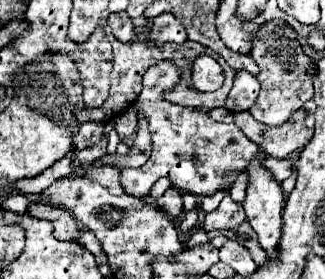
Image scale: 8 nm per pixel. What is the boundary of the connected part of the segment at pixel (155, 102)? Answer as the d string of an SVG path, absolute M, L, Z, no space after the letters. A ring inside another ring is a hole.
M160 60L150 66L142 76L142 92L134 104L150 122L152 154L142 168L126 168L120 174L126 194L146 198L158 178L166 176L172 184L184 192L198 196L212 196L218 190L228 192L236 182L236 176L246 170L250 160L258 154L258 146L248 140L236 124L214 122L206 110L186 108L172 104L164 98L164 92L172 90L180 82L180 70L170 60Z

